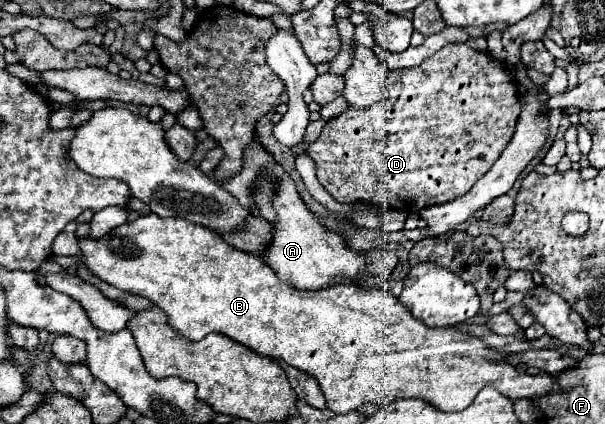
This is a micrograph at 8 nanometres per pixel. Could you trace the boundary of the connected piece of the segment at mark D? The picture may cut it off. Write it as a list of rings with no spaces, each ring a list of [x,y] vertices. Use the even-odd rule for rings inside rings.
[[[447,44],[445,48],[441,48],[441,52],[427,58],[423,64],[399,72],[399,76],[397,76],[397,98],[393,96],[393,98],[379,100],[377,104],[373,104],[369,108],[347,108],[343,114],[327,120],[321,136],[313,144],[309,144],[307,154],[315,162],[319,184],[337,202],[373,202],[373,204],[381,204],[383,208],[401,210],[405,214],[411,214],[411,212],[419,212],[423,208],[443,204],[447,200],[455,200],[457,196],[467,194],[471,190],[471,186],[495,164],[495,160],[501,156],[501,152],[509,144],[509,140],[513,136],[513,130],[515,130],[515,122],[519,118],[519,112],[521,112],[521,106],[519,106],[519,100],[517,100],[515,78],[503,68],[503,64],[499,60],[491,58],[487,52],[471,50],[465,44]]]

